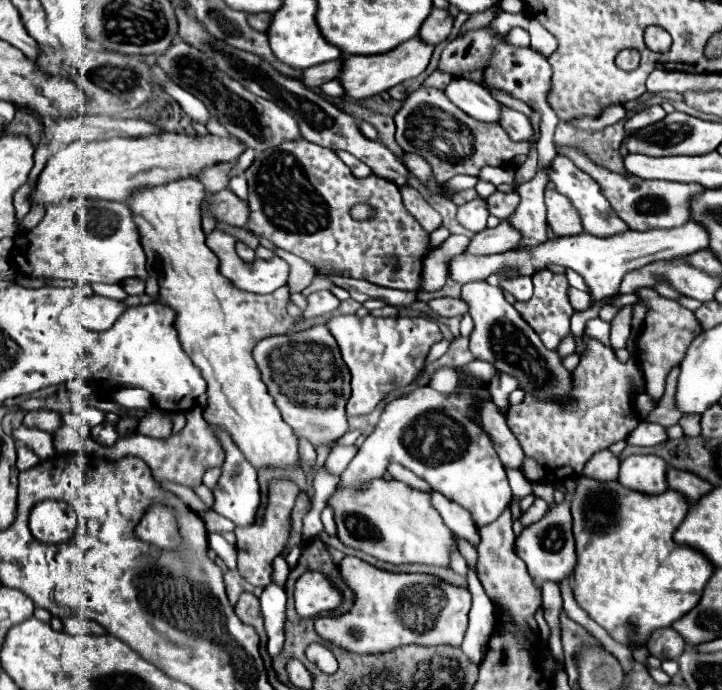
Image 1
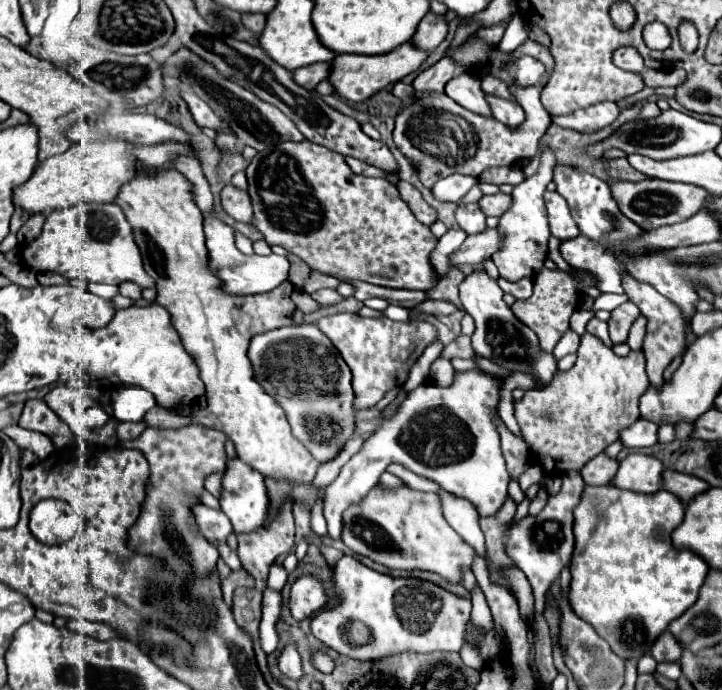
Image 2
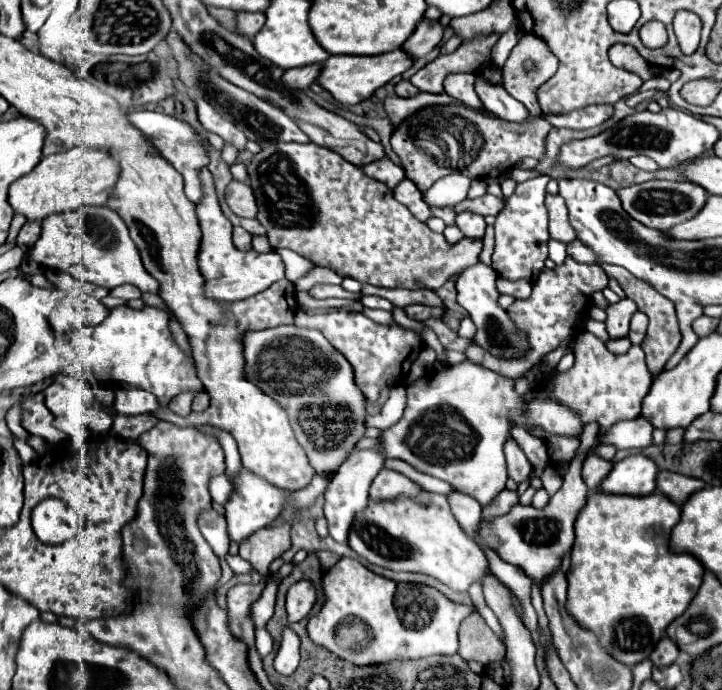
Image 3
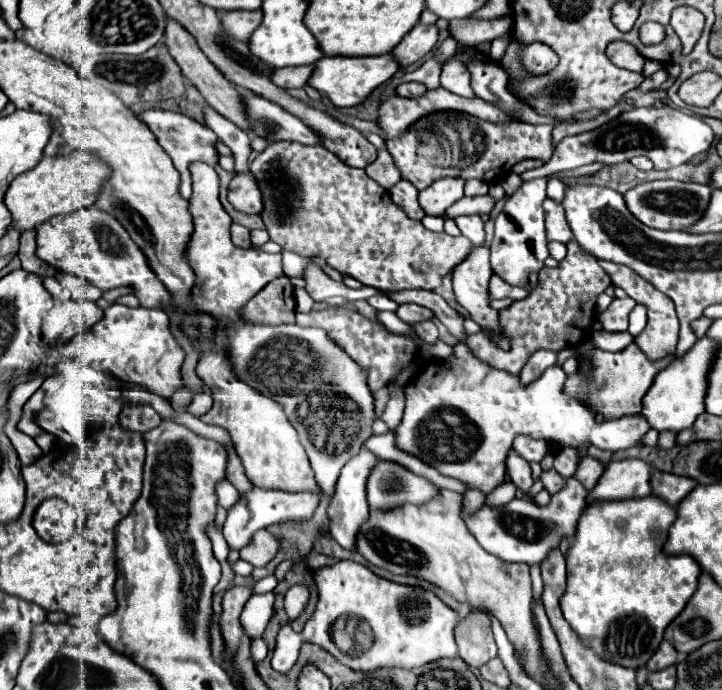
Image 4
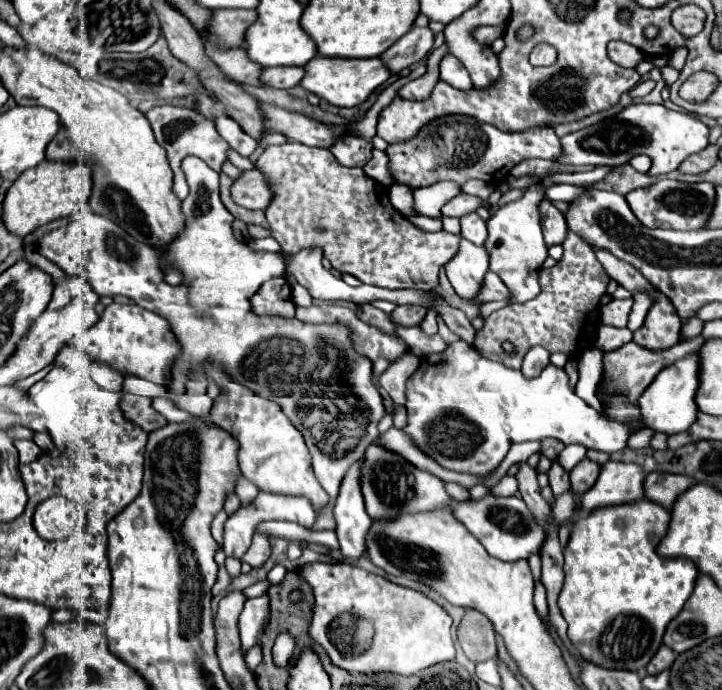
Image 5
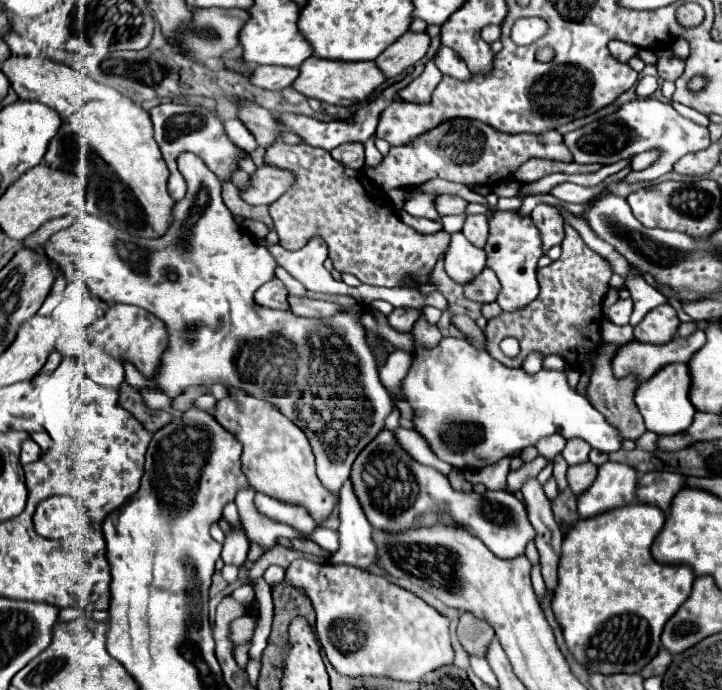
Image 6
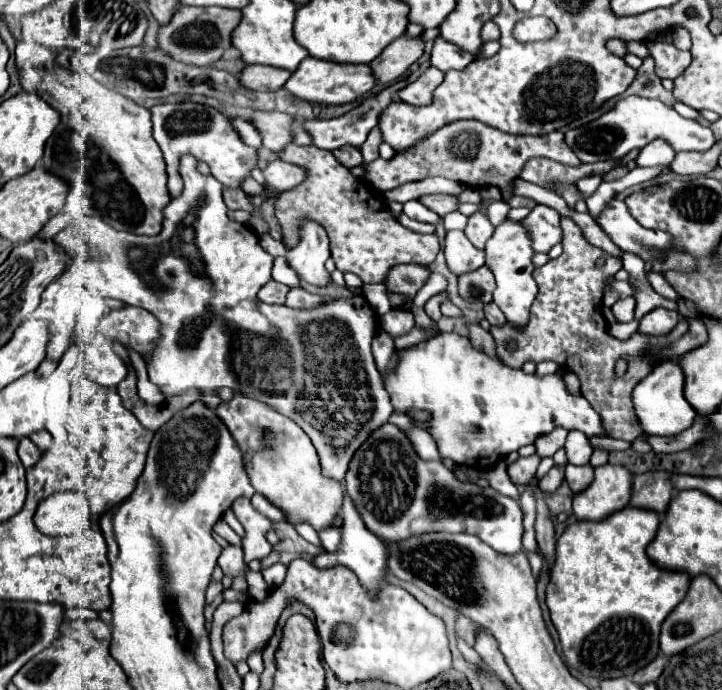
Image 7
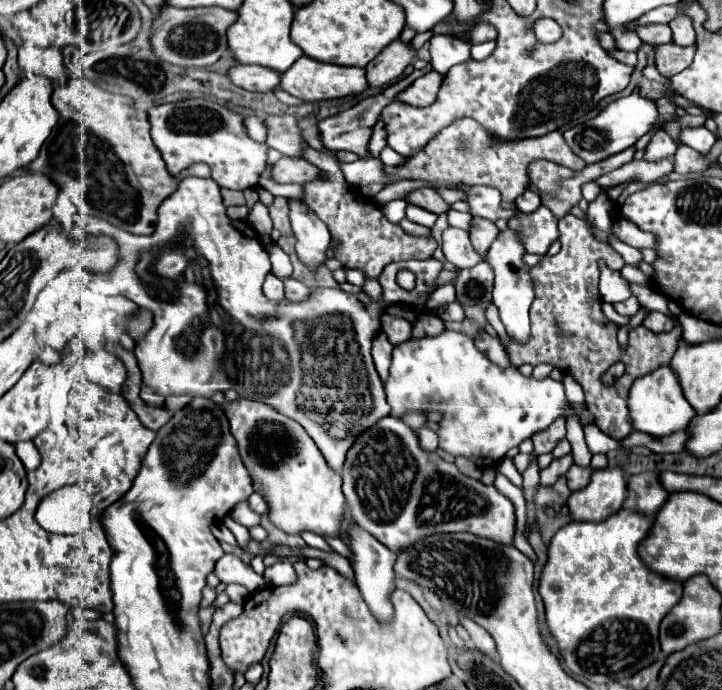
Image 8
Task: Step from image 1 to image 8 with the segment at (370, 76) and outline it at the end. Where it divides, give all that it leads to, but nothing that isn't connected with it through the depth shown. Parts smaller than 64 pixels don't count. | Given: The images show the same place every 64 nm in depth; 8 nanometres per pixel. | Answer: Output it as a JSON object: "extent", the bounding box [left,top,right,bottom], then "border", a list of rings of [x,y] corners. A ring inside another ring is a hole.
{"extent":[280,56,368,102],"border":[[[302,56],[296,60],[296,64],[284,72],[284,80],[280,80],[280,88],[290,92],[292,96],[306,100],[306,102],[320,102],[320,100],[334,100],[334,98],[346,98],[346,96],[358,96],[368,88],[366,70],[354,68],[354,66],[336,66],[318,62],[314,58]]]}

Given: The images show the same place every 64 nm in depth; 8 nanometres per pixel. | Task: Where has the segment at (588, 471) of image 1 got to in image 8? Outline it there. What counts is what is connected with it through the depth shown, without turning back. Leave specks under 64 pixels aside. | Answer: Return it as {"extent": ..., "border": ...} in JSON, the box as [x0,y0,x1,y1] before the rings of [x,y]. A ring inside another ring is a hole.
{"extent":[566,464,592,492],"border":[[[572,464],[570,470],[566,472],[568,488],[570,488],[572,492],[574,492],[574,490],[582,490],[584,486],[588,486],[588,482],[590,482],[590,474],[592,474],[592,468],[582,468],[582,466]]]}

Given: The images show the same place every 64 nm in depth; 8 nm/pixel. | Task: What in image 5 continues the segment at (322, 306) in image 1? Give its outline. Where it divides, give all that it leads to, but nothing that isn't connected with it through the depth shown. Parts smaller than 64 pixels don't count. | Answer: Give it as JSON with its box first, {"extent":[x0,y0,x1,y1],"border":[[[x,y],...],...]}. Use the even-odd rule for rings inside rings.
{"extent":[286,248,428,306],"border":[[[308,248],[304,252],[298,252],[292,256],[292,260],[286,262],[288,272],[296,276],[296,280],[310,292],[312,298],[316,300],[348,300],[354,304],[364,304],[364,302],[372,302],[372,300],[390,300],[394,304],[420,304],[420,306],[428,306],[428,292],[412,292],[412,290],[388,290],[388,288],[380,288],[380,286],[368,286],[362,284],[358,288],[348,286],[344,280],[334,278],[324,266],[322,266],[322,252],[320,248]]]}

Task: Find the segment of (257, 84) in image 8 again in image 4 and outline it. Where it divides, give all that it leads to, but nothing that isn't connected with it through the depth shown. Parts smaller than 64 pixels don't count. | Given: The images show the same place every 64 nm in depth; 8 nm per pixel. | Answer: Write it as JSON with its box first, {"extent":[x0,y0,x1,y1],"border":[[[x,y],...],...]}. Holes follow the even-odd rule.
{"extent":[272,66,314,88],"border":[[[298,66],[298,68],[280,68],[272,74],[272,82],[280,88],[302,88],[306,86],[308,78],[312,76],[314,66]]]}

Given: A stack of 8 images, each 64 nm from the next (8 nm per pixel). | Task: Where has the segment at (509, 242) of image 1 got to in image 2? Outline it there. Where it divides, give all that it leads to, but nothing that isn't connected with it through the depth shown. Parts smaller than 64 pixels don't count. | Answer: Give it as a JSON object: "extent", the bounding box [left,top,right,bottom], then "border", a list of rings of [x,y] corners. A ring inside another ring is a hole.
{"extent":[452,230,502,266],"border":[[[484,230],[480,234],[468,236],[462,248],[452,256],[452,266],[458,264],[478,264],[484,258],[490,258],[494,252],[498,252],[502,246],[502,236],[500,232],[494,230]]]}

